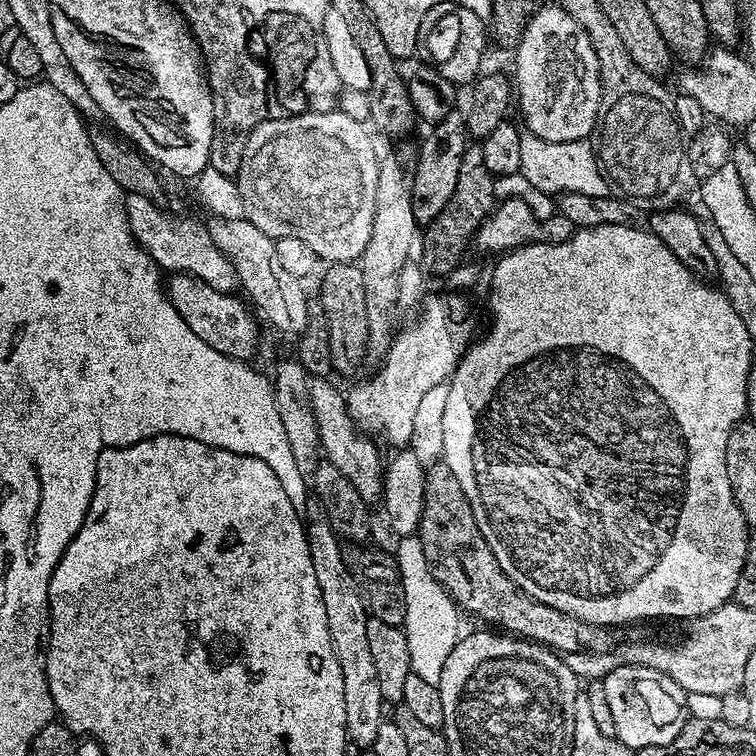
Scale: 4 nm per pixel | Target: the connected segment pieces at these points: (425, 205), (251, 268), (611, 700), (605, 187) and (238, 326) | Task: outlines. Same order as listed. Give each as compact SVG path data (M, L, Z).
M453 110L444 120L431 125L428 137L419 141L414 174L414 218L417 225L427 226L450 202L454 186L458 186L458 170L462 170L462 158L466 147L466 120L459 111Z
M212 218L207 221L208 233L226 254L240 278L239 287L248 291L247 299L260 307L259 315L269 320L280 332L303 332L308 317L309 293L304 293L301 277L290 274L278 258L276 240L262 234L249 220Z
M621 666L612 673L611 677L604 680L606 686L606 703L610 705L610 714L614 717L614 730L617 740L622 741L627 748L649 748L650 746L666 746L678 738L678 734L684 729L690 719L687 710L688 693L670 678L661 672L655 672L652 668L639 666Z
M521 131L522 166L519 173L524 175L530 185L549 194L573 192L588 196L607 196L610 185L596 159L595 147L588 140L574 142L546 142L534 133Z
M187 274L169 275L166 291L174 310L182 314L182 322L186 322L186 326L190 326L190 330L194 330L194 334L206 342L206 346L214 346L218 354L235 360L248 362L253 359L251 356L260 344L260 328L256 325L257 317L248 313L249 305L243 299L240 301L239 295L214 290L214 286Z

